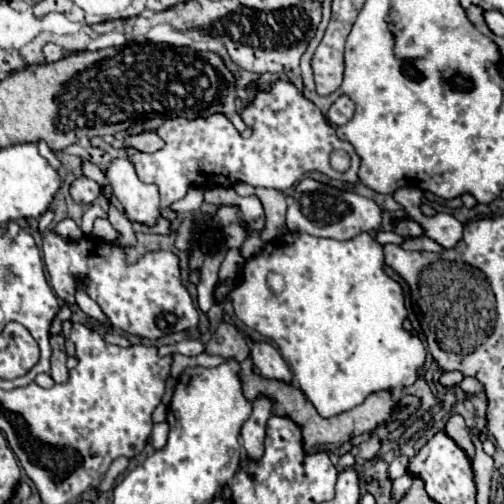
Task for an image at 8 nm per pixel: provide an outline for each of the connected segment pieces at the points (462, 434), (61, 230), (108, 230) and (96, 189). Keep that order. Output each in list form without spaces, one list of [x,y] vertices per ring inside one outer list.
[[[454,414],[448,422],[446,422],[446,434],[456,440],[456,444],[460,444],[460,448],[464,448],[464,452],[468,452],[468,456],[474,456],[474,444],[470,440],[468,428],[464,424],[464,418],[460,414]]]
[[[70,218],[58,222],[56,228],[54,228],[54,232],[60,234],[60,236],[64,236],[64,238],[70,238],[70,240],[78,240],[78,238],[82,236],[82,230],[80,230],[80,228],[76,226],[76,222],[70,220]]]
[[[104,218],[104,220],[96,220],[96,222],[94,222],[94,232],[92,232],[92,236],[100,236],[100,240],[116,242],[118,230],[114,230],[114,226]]]
[[[80,176],[76,178],[72,184],[70,184],[70,196],[76,204],[82,204],[82,206],[90,206],[98,196],[100,196],[100,186],[86,178],[86,176]]]

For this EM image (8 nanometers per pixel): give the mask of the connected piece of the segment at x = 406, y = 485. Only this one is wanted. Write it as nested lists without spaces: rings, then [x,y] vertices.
[[[406,472],[406,474],[395,479],[392,486],[392,497],[396,497],[401,493],[406,493],[412,485],[412,480],[414,479],[414,477],[414,474]]]

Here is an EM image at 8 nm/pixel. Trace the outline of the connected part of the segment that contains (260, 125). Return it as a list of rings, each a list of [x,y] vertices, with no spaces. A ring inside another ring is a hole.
[[[276,82],[272,90],[268,92],[258,92],[258,96],[240,112],[244,124],[254,128],[254,134],[250,138],[242,138],[240,132],[232,126],[232,122],[226,116],[212,114],[208,118],[196,118],[196,120],[186,120],[186,118],[174,118],[166,120],[158,134],[166,142],[166,146],[160,152],[154,154],[144,154],[128,148],[128,154],[132,158],[132,164],[136,168],[136,174],[140,180],[148,184],[156,184],[160,190],[160,206],[168,208],[172,202],[180,200],[186,196],[190,186],[232,186],[234,182],[246,182],[252,186],[262,186],[262,188],[274,188],[274,190],[288,190],[292,188],[304,174],[318,170],[334,180],[344,180],[344,182],[358,182],[358,166],[360,166],[360,156],[352,148],[352,144],[338,140],[334,128],[324,122],[322,112],[306,100],[290,82]],[[334,150],[346,150],[350,154],[350,168],[346,172],[336,172],[330,162],[328,154]]]

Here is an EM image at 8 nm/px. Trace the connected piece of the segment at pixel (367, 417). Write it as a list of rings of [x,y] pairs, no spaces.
[[[242,374],[242,382],[244,382],[244,396],[250,402],[254,402],[258,396],[266,396],[266,398],[270,398],[274,402],[274,410],[272,412],[276,416],[288,416],[288,418],[294,420],[294,424],[300,426],[302,440],[304,440],[304,452],[306,454],[338,450],[350,438],[360,436],[364,432],[372,432],[378,426],[386,424],[392,418],[392,412],[396,408],[396,404],[392,402],[390,392],[376,392],[376,394],[368,396],[360,406],[352,408],[350,412],[344,412],[344,414],[334,416],[334,418],[322,418],[312,408],[312,404],[308,404],[306,396],[300,392],[300,388],[296,388],[292,384],[284,384],[284,382],[278,382],[278,380],[264,380],[260,374],[252,374],[252,376],[244,376]]]

